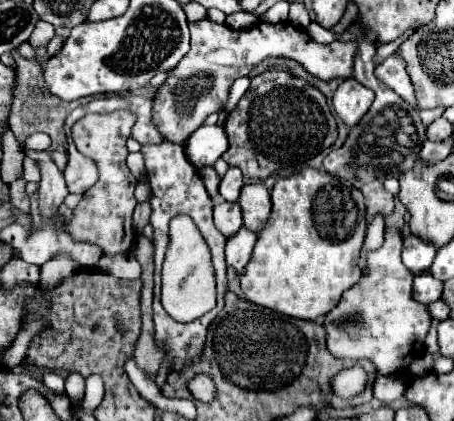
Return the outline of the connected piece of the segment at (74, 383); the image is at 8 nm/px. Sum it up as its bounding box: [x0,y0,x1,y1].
[65,373,85,403]

